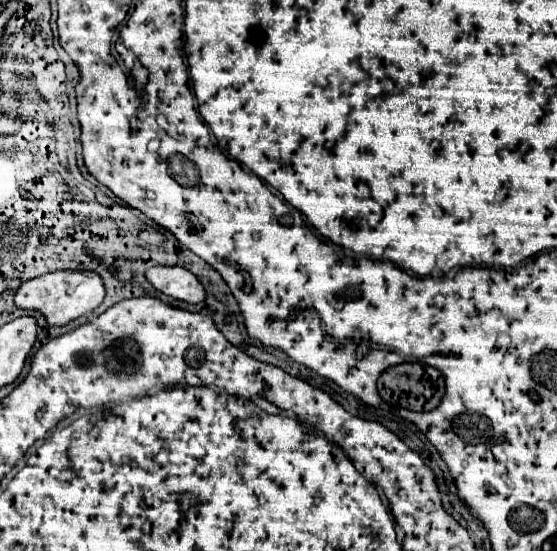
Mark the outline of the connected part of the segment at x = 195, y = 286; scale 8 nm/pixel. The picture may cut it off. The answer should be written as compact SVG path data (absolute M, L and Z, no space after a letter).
M154 266L146 272L146 278L152 282L154 288L172 298L192 304L200 304L206 300L206 290L202 282L182 266Z

